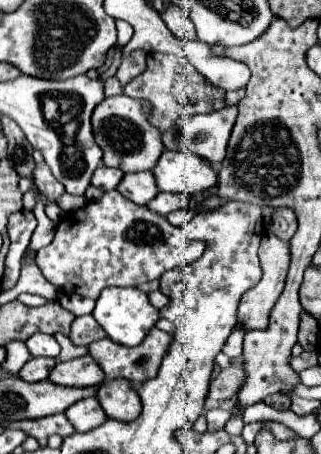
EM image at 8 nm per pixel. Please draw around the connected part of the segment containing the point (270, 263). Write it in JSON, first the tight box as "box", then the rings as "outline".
{"box":[237,232,289,332],"outline":[[[265,232],[261,238],[261,246],[259,246],[259,260],[261,260],[261,268],[263,268],[263,278],[257,286],[253,286],[251,290],[247,290],[243,294],[243,298],[239,302],[239,314],[237,314],[237,320],[243,324],[243,328],[247,332],[267,328],[269,312],[275,306],[275,302],[285,286],[285,274],[287,274],[287,266],[289,266],[289,242],[283,242],[275,234]]]}

